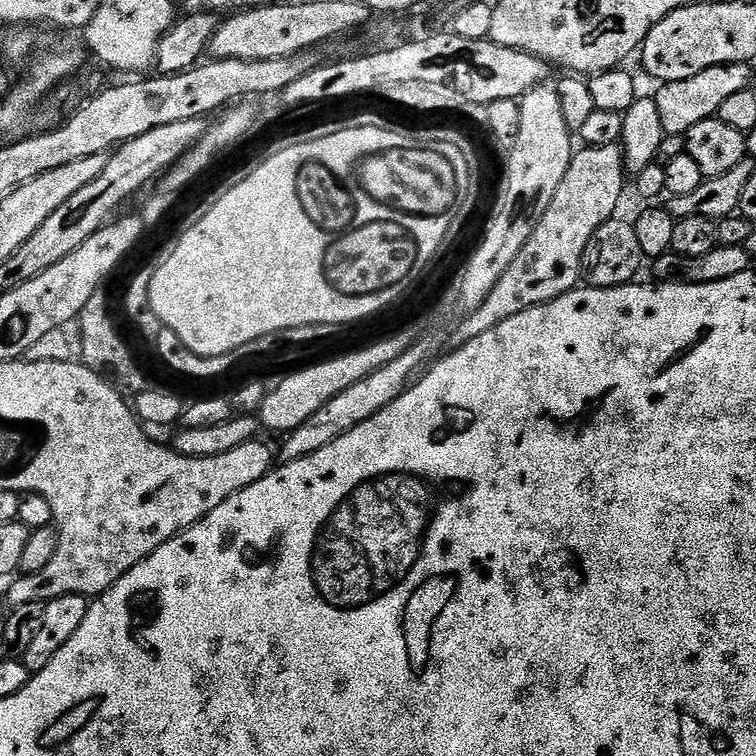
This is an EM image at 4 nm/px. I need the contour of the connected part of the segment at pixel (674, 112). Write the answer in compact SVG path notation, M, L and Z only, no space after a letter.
M719 64L694 74L694 78L682 78L682 82L660 84L654 99L658 106L658 118L662 120L665 136L684 136L698 122L713 119L719 113L722 102L727 102L738 90L746 90L753 83L748 64Z

